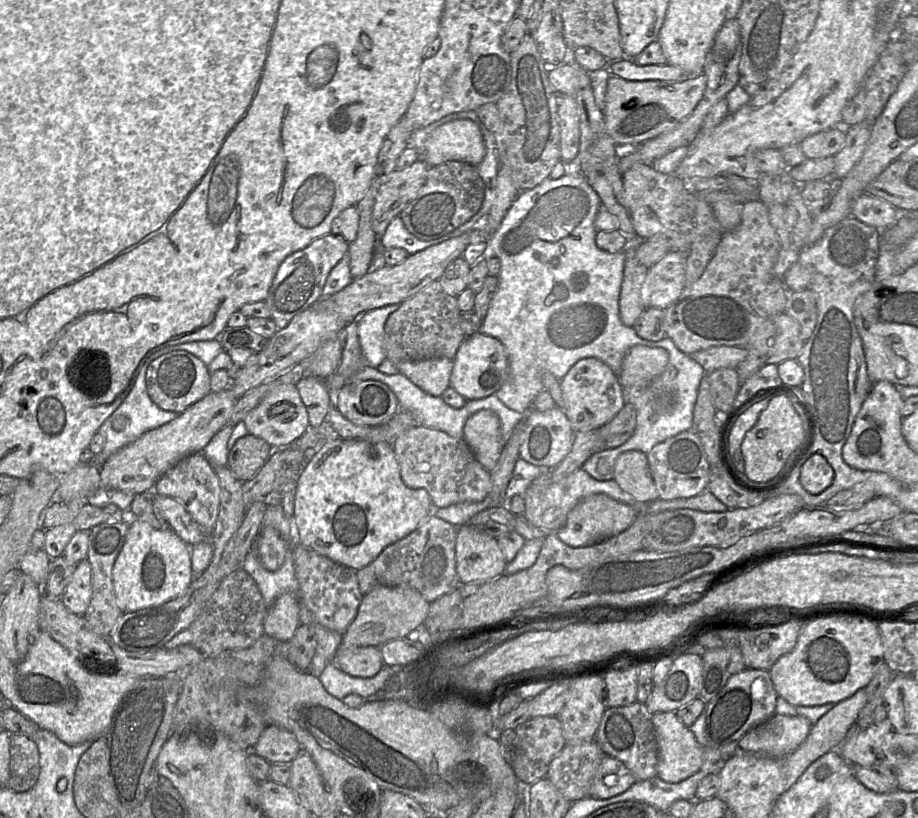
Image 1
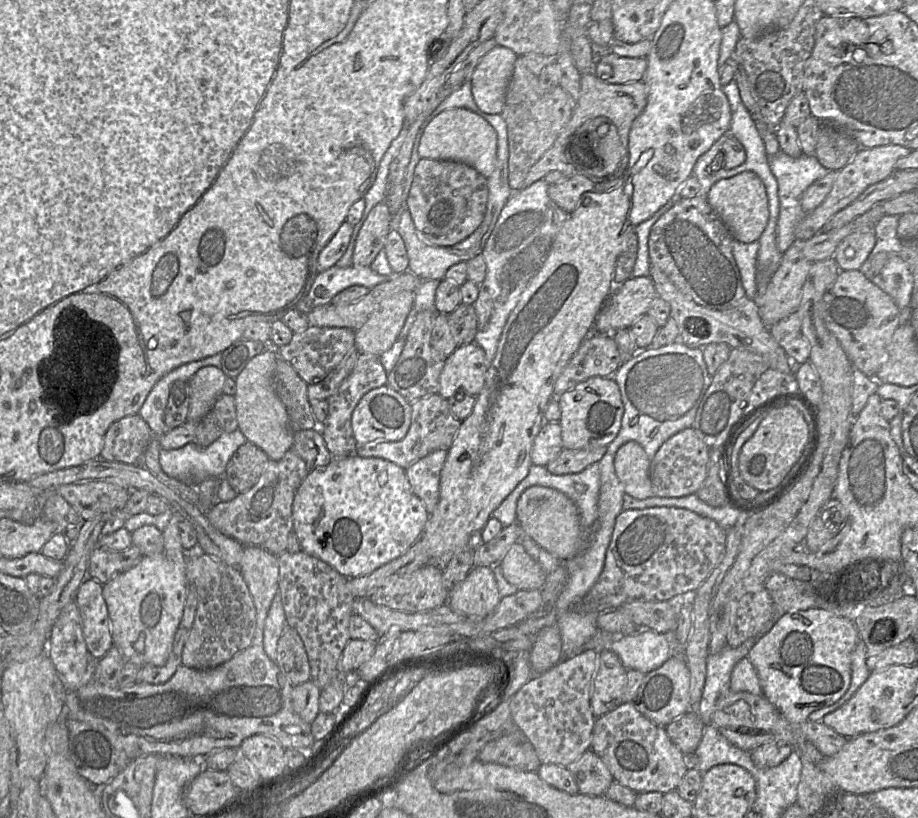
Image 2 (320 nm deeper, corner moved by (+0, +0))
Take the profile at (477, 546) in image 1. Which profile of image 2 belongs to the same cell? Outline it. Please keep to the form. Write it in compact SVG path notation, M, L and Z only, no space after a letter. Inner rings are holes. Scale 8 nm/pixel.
M475 566L450 592L449 606L470 618L491 614L501 600L497 582L489 566Z

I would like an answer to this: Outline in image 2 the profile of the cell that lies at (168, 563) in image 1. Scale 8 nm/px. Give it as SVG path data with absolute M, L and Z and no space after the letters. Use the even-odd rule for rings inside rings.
M173 512L162 532L162 554L143 556L137 565L102 584L113 644L121 652L124 663L129 661L138 666L163 666L169 658L183 615L188 589L184 548L181 545L179 530L179 524L183 520L185 518L180 513Z

